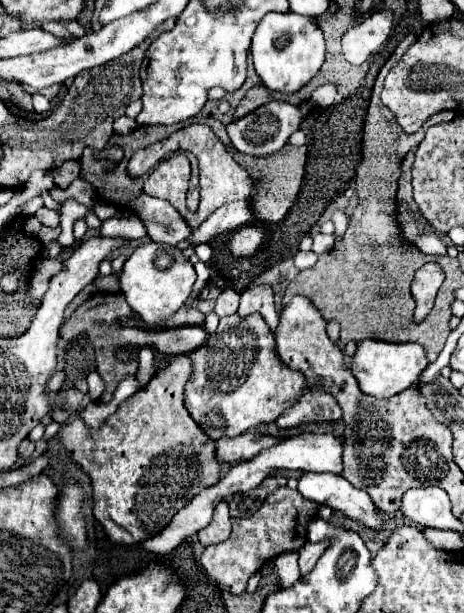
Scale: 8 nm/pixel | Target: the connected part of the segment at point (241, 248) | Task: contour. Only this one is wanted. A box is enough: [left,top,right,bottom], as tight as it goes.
[227,224,265,258]

